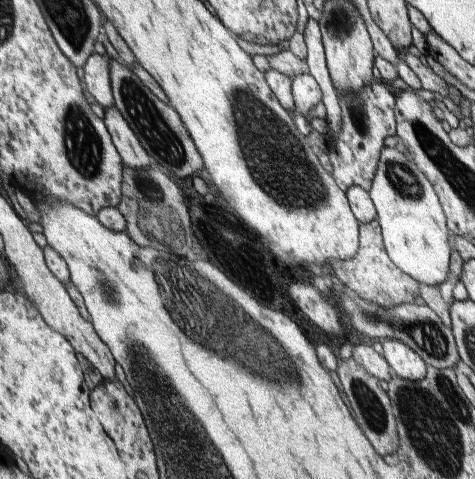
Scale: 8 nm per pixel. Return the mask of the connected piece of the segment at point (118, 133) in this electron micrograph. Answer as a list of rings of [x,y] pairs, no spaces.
[[[115,105],[105,110],[104,120],[107,121],[108,132],[112,132],[112,141],[115,142],[116,149],[124,160],[124,166],[134,170],[150,168],[150,156]]]

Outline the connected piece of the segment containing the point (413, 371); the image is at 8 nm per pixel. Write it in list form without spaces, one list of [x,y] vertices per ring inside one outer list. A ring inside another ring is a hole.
[[[385,339],[381,344],[384,348],[383,358],[399,378],[418,382],[426,376],[427,365],[412,348],[396,339]]]

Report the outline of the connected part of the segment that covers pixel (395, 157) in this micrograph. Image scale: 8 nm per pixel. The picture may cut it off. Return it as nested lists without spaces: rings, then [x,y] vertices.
[[[382,148],[369,194],[393,264],[419,284],[440,286],[450,279],[452,236],[432,184],[411,158],[398,148]]]

